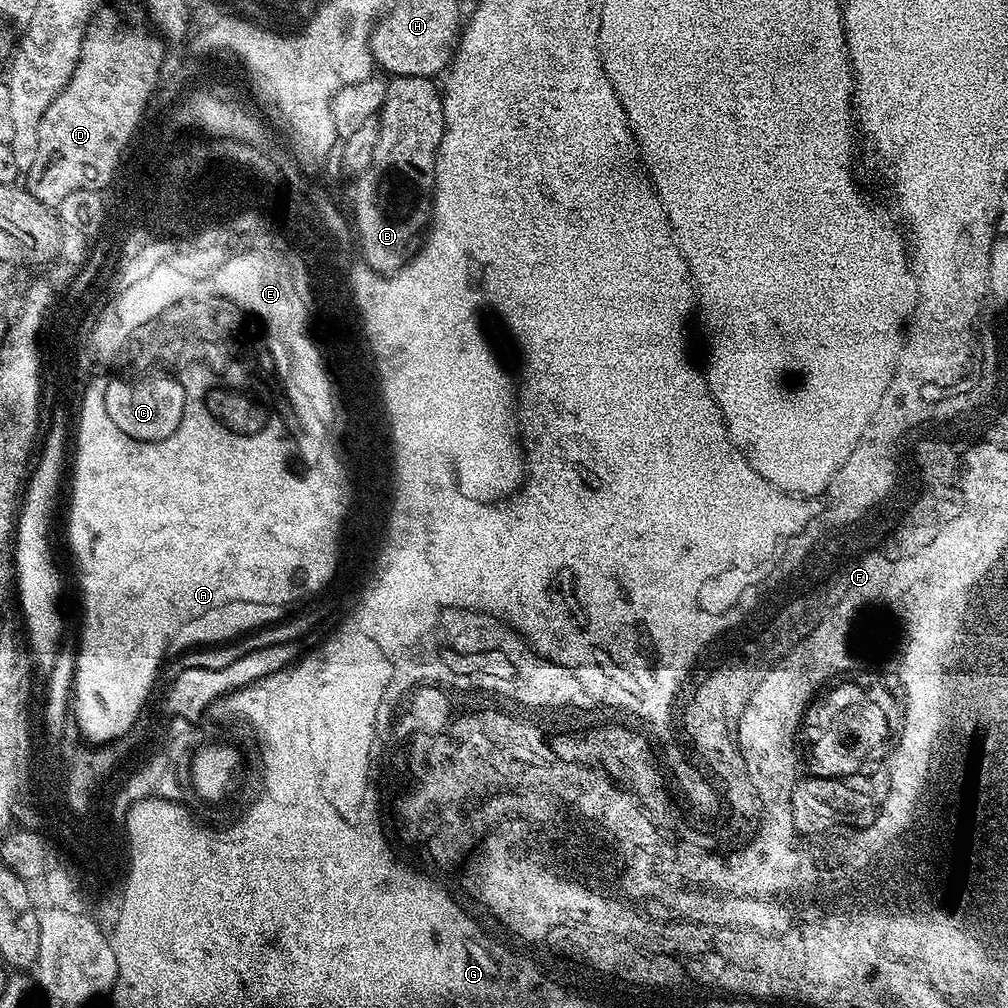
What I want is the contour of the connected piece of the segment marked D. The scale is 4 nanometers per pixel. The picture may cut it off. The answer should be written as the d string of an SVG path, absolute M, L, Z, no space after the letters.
M108 2L103 8L110 13L104 17L98 10L92 16L92 23L84 30L84 40L80 43L80 61L72 72L68 85L61 90L58 98L50 102L40 123L40 137L36 148L44 148L44 160L40 168L52 176L60 176L60 188L94 190L94 166L110 166L110 132L126 132L126 116L139 116L144 104L146 89L155 80L156 66L165 66L165 41L151 27L146 16L142 21L122 20L113 15L116 12L136 12L141 5L136 2Z

